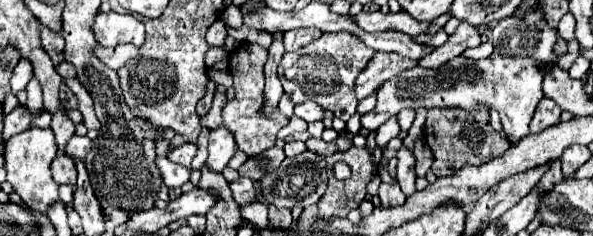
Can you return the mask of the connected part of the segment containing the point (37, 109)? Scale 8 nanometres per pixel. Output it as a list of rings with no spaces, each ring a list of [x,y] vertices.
[[[28,82],[26,92],[28,92],[28,100],[26,100],[28,110],[32,110],[32,114],[36,114],[36,116],[42,114],[42,90],[40,90],[40,84],[38,82]]]

